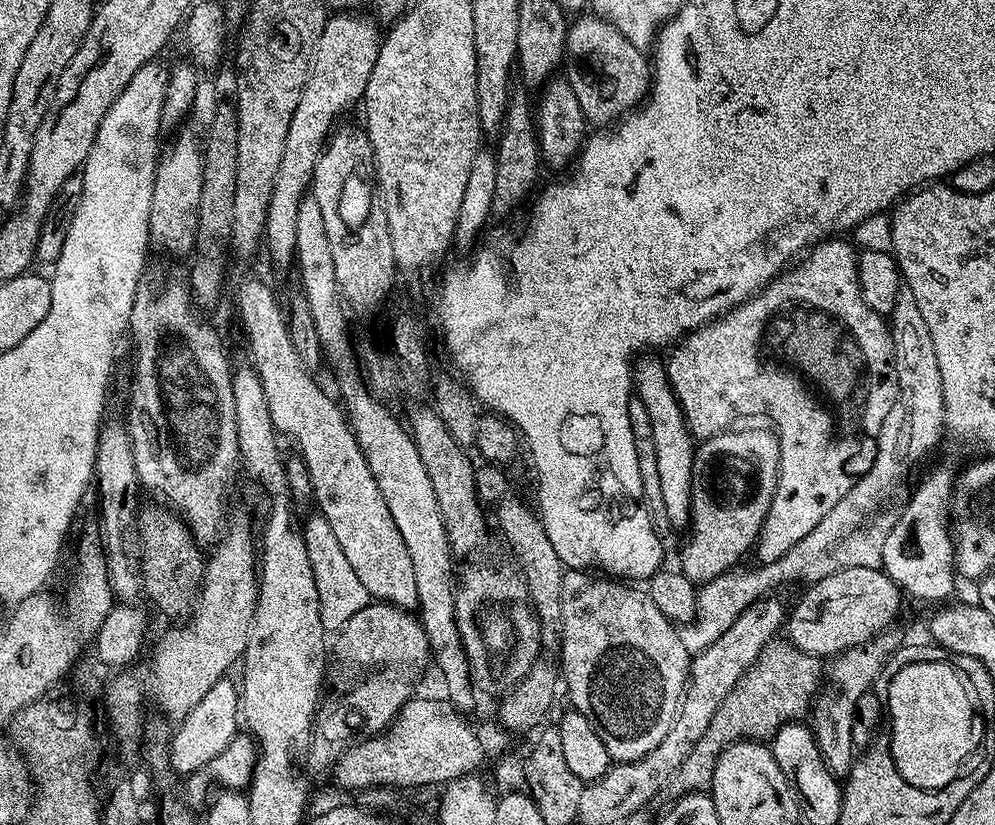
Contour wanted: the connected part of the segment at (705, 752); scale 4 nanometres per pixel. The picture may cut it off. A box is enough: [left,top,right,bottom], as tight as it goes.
[671,638,822,796]

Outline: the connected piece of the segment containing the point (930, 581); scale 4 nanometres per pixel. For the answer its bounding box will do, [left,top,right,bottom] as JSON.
[882,468,958,602]

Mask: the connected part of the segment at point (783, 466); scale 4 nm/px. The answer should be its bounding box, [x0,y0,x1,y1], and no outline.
[666,238,901,564]

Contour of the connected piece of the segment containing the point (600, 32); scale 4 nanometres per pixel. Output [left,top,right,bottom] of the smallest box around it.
[564,14,652,126]

